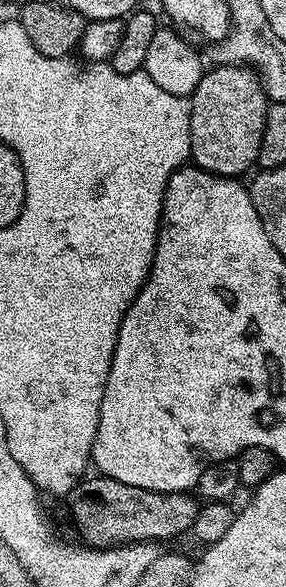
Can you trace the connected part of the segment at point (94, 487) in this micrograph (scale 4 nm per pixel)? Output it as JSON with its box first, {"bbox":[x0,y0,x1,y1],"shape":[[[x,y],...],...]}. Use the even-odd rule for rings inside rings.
{"bbox":[68,478,200,547],"shape":[[[97,478],[79,482],[68,496],[70,519],[85,546],[120,547],[174,539],[193,528],[200,506],[199,500],[193,499],[193,494],[184,491],[160,493],[140,489],[136,485],[124,485],[124,481]]]}

